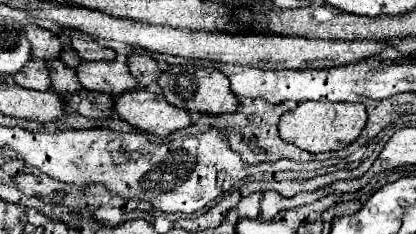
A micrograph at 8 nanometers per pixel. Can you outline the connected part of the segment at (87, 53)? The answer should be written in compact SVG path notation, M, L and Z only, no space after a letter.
M71 38L71 48L83 58L83 60L113 60L115 52L111 48L99 46L97 42L87 42L81 38Z

